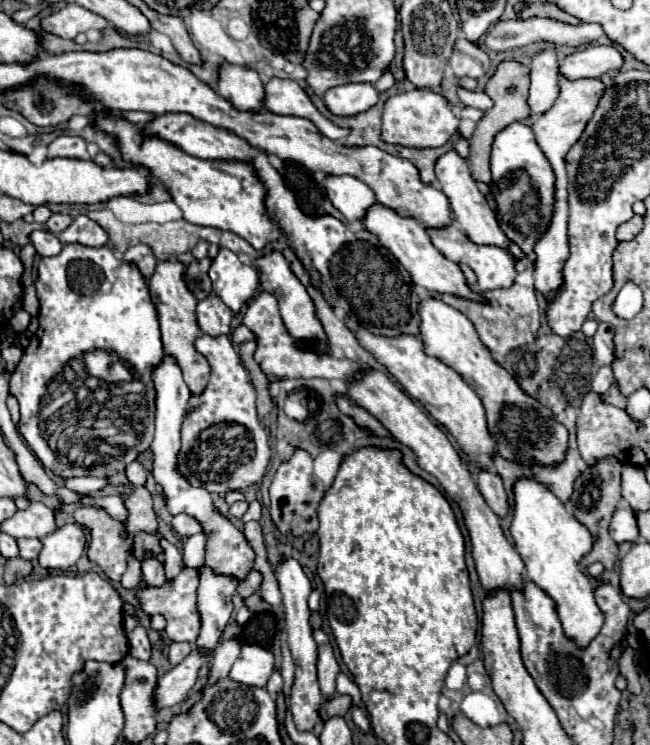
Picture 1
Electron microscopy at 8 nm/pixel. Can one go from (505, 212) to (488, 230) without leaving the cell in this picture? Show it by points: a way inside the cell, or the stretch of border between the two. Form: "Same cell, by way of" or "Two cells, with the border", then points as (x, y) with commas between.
Two cells, with the border (485, 196), (491, 209), (494, 210), (494, 214), (496, 214), (496, 220), (498, 220), (502, 232), (506, 234), (509, 241), (515, 243)

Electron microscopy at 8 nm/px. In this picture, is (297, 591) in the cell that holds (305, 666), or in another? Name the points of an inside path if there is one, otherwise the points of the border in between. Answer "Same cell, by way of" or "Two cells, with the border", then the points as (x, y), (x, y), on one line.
Same cell, by way of (304, 648)

